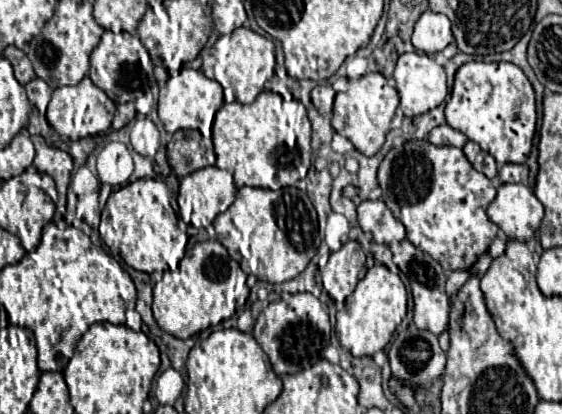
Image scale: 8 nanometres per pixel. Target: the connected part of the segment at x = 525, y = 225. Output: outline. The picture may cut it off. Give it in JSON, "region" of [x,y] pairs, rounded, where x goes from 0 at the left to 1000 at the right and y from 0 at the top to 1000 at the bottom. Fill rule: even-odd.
{"region":[[[902,442],[884,457],[884,476],[867,500],[867,524],[913,582],[945,582],[966,529],[966,495],[945,461],[945,452],[931,442]]]}

